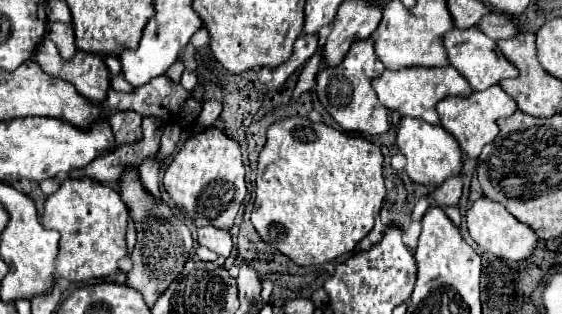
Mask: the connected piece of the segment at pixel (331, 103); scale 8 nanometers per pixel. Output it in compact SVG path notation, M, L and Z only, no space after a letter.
M361 39L355 41L345 55L343 63L337 65L335 69L323 67L317 73L317 95L325 109L333 115L333 119L345 129L345 131L357 131L357 133L367 133L367 135L383 135L389 129L389 119L387 119L387 107L379 103L371 79L379 77L385 71L383 63L377 59L375 45L371 39Z

